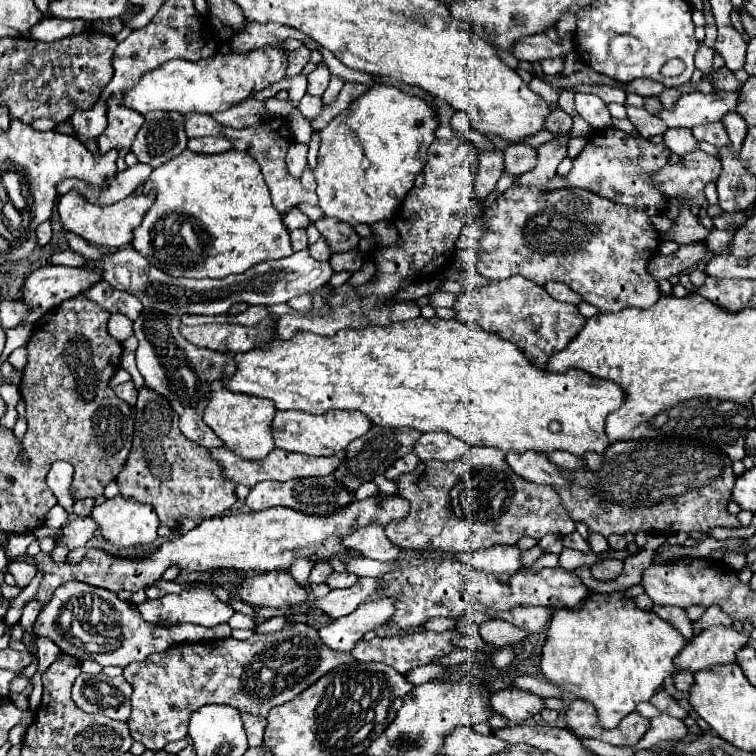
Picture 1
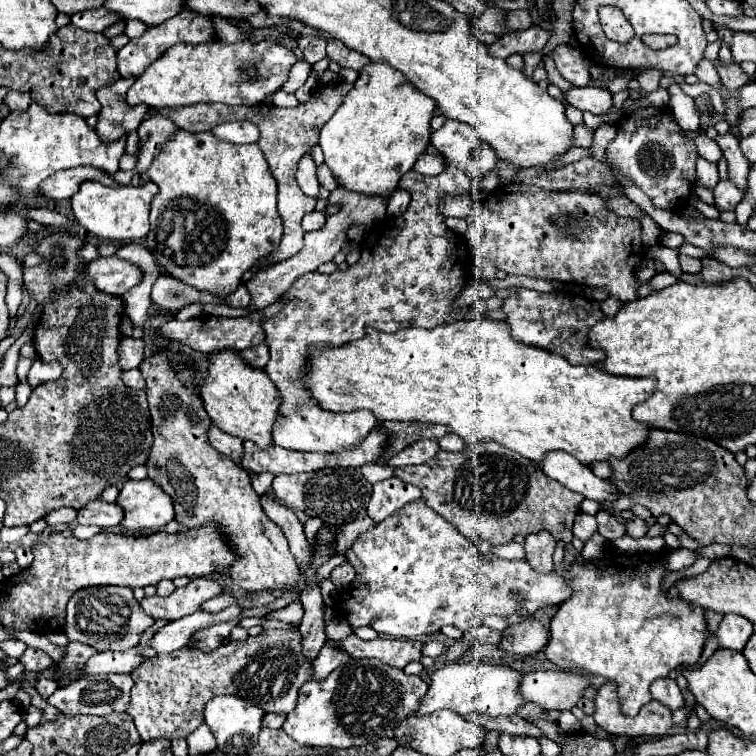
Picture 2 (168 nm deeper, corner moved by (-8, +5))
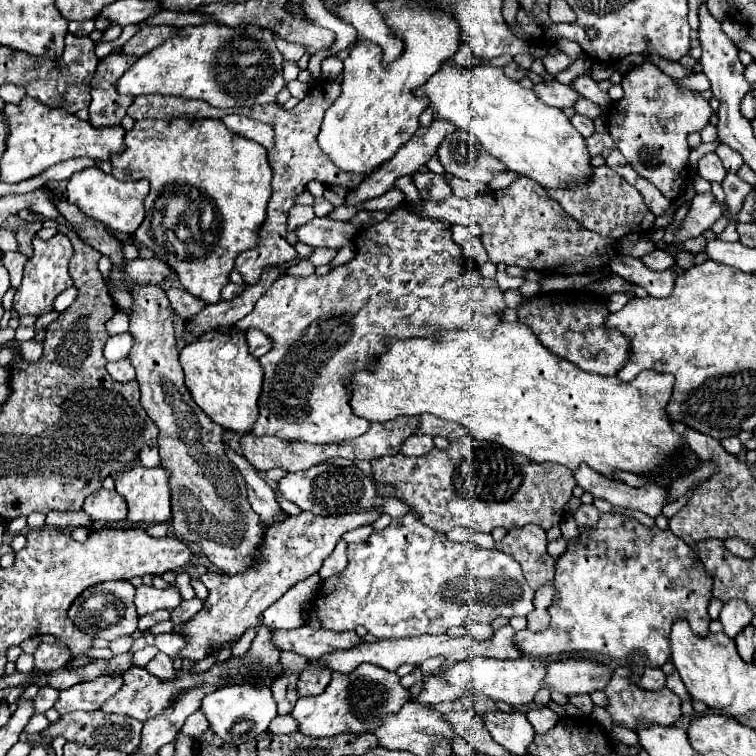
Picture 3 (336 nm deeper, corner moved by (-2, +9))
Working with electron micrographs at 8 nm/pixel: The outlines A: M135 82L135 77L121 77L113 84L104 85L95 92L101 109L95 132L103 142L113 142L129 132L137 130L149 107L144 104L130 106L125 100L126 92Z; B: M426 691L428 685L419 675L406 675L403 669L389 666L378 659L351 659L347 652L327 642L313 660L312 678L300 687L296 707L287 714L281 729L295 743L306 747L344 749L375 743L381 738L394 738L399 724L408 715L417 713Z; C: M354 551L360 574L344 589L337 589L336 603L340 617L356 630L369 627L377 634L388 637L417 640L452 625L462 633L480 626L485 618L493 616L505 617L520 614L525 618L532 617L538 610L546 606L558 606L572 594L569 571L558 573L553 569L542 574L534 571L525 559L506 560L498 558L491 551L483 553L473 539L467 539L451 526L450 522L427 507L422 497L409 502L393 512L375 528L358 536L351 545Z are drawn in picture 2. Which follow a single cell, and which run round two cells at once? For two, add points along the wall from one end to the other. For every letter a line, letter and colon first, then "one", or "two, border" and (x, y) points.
A: one
B: two, border (351, 659), (336, 667), (323, 679), (317, 681), (311, 679)
C: one

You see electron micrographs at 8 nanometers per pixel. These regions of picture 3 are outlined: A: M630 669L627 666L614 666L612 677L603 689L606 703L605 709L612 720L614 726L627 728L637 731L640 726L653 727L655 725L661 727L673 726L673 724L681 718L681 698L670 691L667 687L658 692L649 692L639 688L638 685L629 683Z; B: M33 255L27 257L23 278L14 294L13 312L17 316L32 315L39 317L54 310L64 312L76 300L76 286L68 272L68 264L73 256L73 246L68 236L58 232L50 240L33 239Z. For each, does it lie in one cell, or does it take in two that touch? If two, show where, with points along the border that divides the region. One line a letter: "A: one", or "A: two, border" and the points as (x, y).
A: one
B: two, border (72, 286), (70, 285), (64, 289), (52, 301), (53, 309)

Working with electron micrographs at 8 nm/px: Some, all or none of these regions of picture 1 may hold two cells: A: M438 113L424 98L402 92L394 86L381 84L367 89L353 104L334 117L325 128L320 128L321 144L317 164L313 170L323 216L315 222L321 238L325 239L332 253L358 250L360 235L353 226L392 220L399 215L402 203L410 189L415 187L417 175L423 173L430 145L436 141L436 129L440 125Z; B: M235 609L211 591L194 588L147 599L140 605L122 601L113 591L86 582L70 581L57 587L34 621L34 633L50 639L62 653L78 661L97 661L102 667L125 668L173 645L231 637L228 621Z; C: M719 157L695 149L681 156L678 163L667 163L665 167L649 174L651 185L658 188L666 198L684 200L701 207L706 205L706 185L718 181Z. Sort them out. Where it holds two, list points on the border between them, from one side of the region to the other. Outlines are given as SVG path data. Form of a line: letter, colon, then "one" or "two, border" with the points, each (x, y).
A: two, border (323, 216), (337, 218), (353, 225)
B: two, border (137, 605), (138, 612), (146, 620), (159, 624), (194, 623), (214, 626), (227, 622)
C: one

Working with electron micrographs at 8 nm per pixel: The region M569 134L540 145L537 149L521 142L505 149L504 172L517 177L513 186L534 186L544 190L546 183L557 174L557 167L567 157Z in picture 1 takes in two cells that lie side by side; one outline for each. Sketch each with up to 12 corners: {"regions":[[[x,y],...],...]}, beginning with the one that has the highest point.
{"regions":[[[569,134],[537,148],[537,165],[513,186],[544,190],[567,157]],[[521,142],[505,149],[504,172],[532,171],[537,149]]]}

